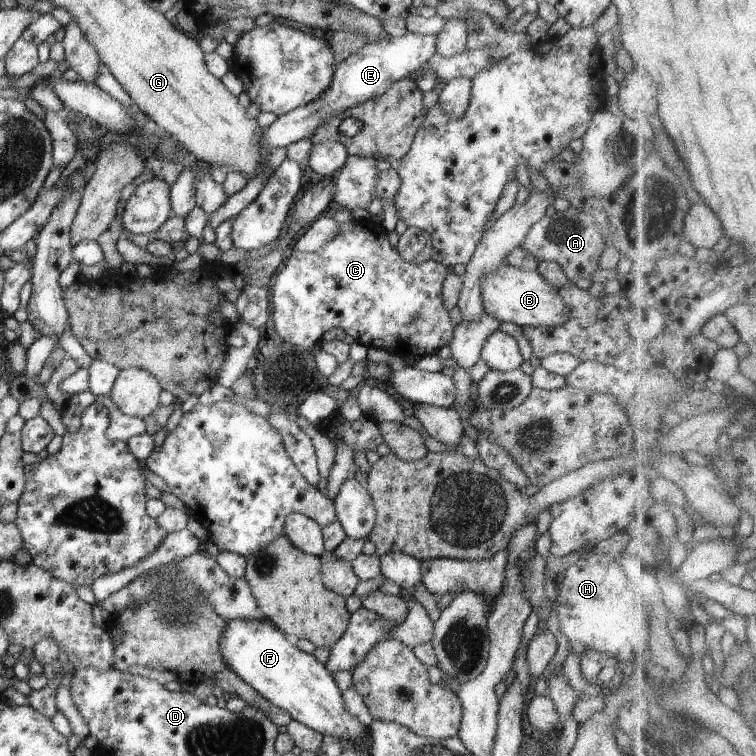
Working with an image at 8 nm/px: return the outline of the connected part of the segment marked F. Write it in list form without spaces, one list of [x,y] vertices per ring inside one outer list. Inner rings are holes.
[[[265,619],[230,620],[220,640],[220,654],[226,660],[228,669],[231,669],[238,678],[242,678],[246,684],[250,684],[262,698],[266,698],[268,702],[284,710],[290,719],[320,732],[323,736],[334,736],[344,740],[354,740],[354,742],[362,742],[364,738],[371,740],[369,728],[346,710],[344,694],[338,688],[332,674],[328,672],[328,668],[319,662],[314,654],[307,654],[298,646],[291,645],[286,640],[286,636],[269,621]]]

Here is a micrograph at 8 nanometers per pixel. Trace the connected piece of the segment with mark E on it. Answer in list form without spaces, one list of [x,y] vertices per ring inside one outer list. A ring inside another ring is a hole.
[[[407,31],[401,37],[388,35],[388,38],[380,42],[362,46],[344,62],[335,66],[330,86],[317,100],[310,102],[307,106],[297,107],[291,112],[284,113],[277,118],[276,122],[272,122],[268,128],[262,130],[264,146],[286,149],[290,144],[304,138],[310,139],[318,126],[322,126],[336,114],[367,102],[370,98],[385,94],[394,82],[411,77],[424,62],[428,62],[437,54],[436,42],[438,42],[437,35],[420,35]]]

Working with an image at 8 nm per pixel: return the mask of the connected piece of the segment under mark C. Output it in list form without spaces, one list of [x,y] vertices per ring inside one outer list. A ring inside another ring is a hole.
[[[371,219],[352,220],[346,222],[346,224],[342,224],[342,232],[340,232],[338,236],[334,236],[330,242],[326,242],[320,250],[316,250],[316,252],[312,253],[302,251],[292,252],[290,258],[288,258],[288,262],[286,262],[286,264],[284,263],[284,268],[278,276],[276,276],[274,286],[270,286],[272,289],[269,290],[269,294],[272,294],[272,298],[270,298],[270,300],[272,300],[271,319],[272,322],[274,322],[276,334],[278,334],[285,342],[288,342],[293,346],[308,350],[314,346],[314,344],[322,342],[323,335],[331,328],[342,328],[346,335],[351,336],[354,338],[355,342],[360,343],[367,348],[380,348],[389,353],[393,353],[394,355],[398,355],[403,359],[409,358],[414,360],[418,360],[427,355],[436,354],[443,346],[448,346],[452,353],[452,359],[456,361],[458,367],[463,368],[467,372],[472,369],[476,365],[476,362],[481,360],[480,354],[482,354],[482,348],[484,348],[486,340],[488,340],[494,332],[500,331],[500,320],[484,312],[484,314],[482,314],[480,318],[476,318],[474,322],[464,322],[464,320],[462,320],[462,322],[456,326],[449,316],[449,309],[446,308],[444,302],[442,302],[443,284],[449,276],[448,267],[438,264],[438,262],[431,259],[420,265],[405,262],[395,248],[396,244],[398,244],[398,238],[400,238],[400,236],[396,231],[386,233],[380,223],[378,224],[378,222],[374,222]]]

